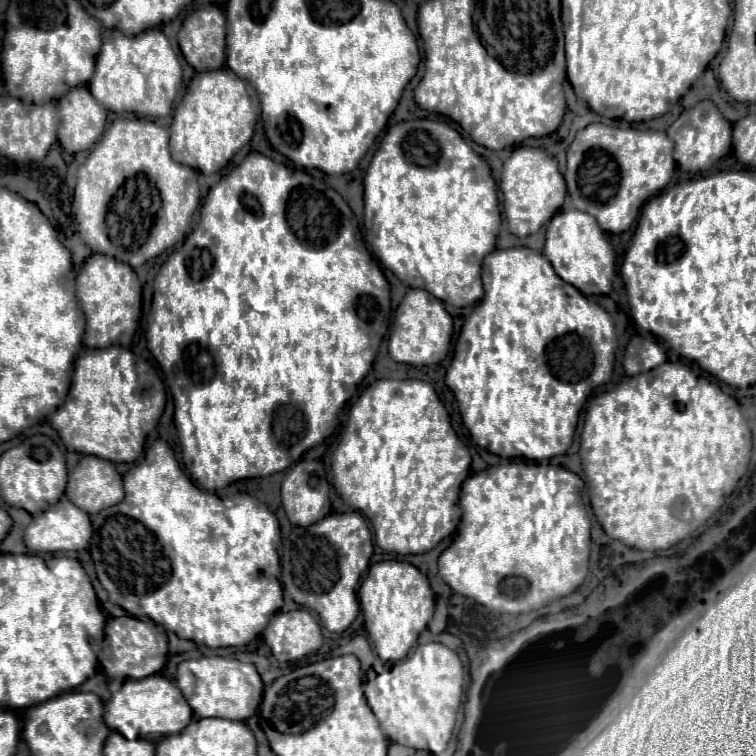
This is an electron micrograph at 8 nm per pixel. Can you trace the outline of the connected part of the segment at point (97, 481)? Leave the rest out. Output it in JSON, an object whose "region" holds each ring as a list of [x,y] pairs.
{"region":[[[85,455],[69,473],[65,495],[79,509],[85,509],[89,515],[99,513],[109,505],[121,503],[121,475],[117,473],[111,461]]]}

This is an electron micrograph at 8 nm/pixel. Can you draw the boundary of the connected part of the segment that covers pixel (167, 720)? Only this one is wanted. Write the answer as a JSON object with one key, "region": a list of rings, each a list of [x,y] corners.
{"region":[[[155,673],[145,679],[127,679],[123,687],[113,693],[105,705],[105,723],[109,729],[121,733],[125,739],[147,739],[157,741],[165,735],[179,733],[189,725],[193,711],[185,701],[183,693],[162,673]]]}

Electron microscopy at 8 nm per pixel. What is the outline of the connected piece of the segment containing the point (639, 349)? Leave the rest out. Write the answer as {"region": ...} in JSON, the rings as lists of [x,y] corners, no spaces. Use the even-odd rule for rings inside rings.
{"region":[[[637,335],[626,347],[623,367],[627,375],[634,376],[661,365],[666,359],[666,353],[658,342]]]}

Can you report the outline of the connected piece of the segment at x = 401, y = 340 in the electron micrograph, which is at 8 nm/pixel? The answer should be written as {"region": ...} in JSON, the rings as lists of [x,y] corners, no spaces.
{"region":[[[409,289],[395,311],[395,325],[389,337],[389,355],[399,363],[435,365],[445,359],[451,343],[453,321],[443,303],[425,289]]]}

